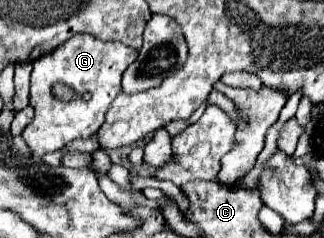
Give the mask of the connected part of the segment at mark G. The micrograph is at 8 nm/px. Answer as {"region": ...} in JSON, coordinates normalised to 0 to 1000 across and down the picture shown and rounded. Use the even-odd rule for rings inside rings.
{"region":[[[235,143],[160,227],[117,244],[105,261],[99,336],[93,336],[93,445],[105,454],[105,504],[74,538],[68,580],[86,597],[105,655],[136,655],[142,639],[191,630],[235,580],[278,580],[321,521],[321,487],[333,445],[346,445],[358,395],[370,395],[370,336],[383,294],[426,244],[426,218],[370,185],[370,176],[321,176],[284,160],[272,143]],[[198,345],[235,378],[241,403],[278,387],[284,412],[259,429],[235,412],[222,429],[173,420],[154,387],[160,353]]]}

